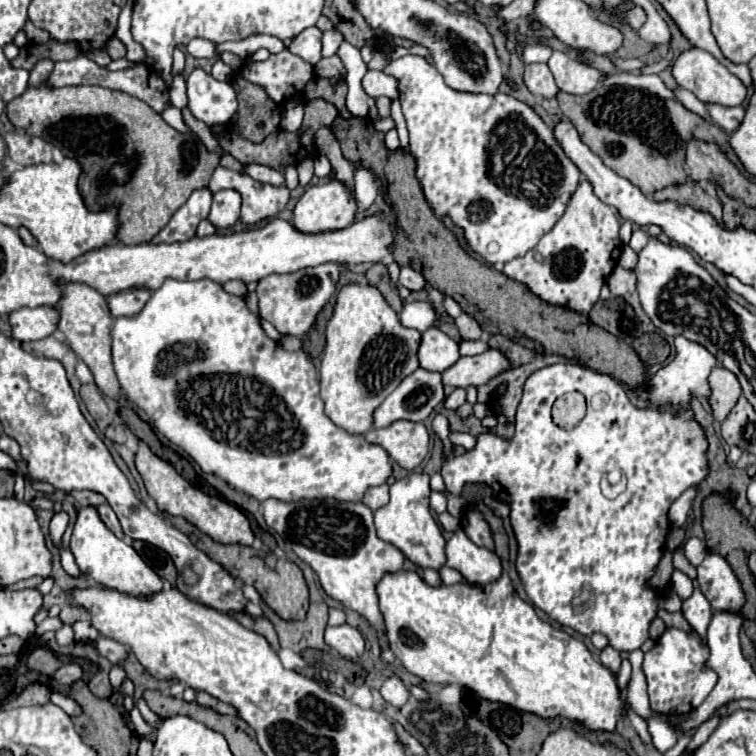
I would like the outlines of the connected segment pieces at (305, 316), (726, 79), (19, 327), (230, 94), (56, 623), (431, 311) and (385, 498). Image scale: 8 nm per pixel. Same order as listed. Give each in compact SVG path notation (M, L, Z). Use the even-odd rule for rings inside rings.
M321 264L315 268L303 268L303 270L297 270L291 274L271 274L257 282L259 316L269 320L281 334L303 336L313 326L317 312L335 294L337 280L339 280L337 264Z
M691 48L683 52L673 62L673 76L679 86L691 90L703 104L721 104L721 106L741 106L747 98L747 88L743 82L731 74L721 62L717 62L709 52L701 48Z
M53 306L39 308L21 308L9 314L11 334L19 342L31 342L45 336L51 336L57 328L59 314Z
M195 68L189 76L187 76L187 108L191 110L191 114L205 122L209 128L217 126L217 124L227 124L231 120L231 116L237 110L237 98L235 98L235 90L231 88L229 82L219 82L215 80L211 74L207 74L203 68Z
M45 618L41 624L37 624L37 634L41 636L41 634L45 634L45 632L55 632L55 630L59 630L63 626L63 622L59 620L59 618Z
M417 300L417 302L409 302L403 306L399 320L407 328L417 328L419 332L425 332L437 324L439 314L437 314L433 302Z
M381 484L381 486L373 486L365 492L363 504L367 504L371 510L377 510L381 506L385 506L389 502L389 486L387 484Z

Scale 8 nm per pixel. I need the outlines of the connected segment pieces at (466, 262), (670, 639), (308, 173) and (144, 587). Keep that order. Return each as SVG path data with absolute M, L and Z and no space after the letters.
M337 116L331 124L331 130L335 138L341 144L343 156L347 160L365 158L361 160L365 166L373 168L377 176L383 176L383 184L387 190L387 200L391 202L395 210L395 250L393 258L399 266L411 266L431 282L433 288L437 288L443 296L455 298L461 308L477 318L477 322L483 328L489 328L489 322L497 326L497 332L509 338L515 338L521 346L537 350L537 352L549 352L549 354L561 354L567 358L579 358L583 366L611 374L621 382L627 382L629 386L643 386L647 382L647 370L643 362L637 358L635 350L621 338L609 334L607 330L601 330L599 326L593 326L589 322L589 316L581 312L571 312L565 306L553 306L541 298L537 298L525 284L515 282L507 278L503 272L495 270L493 266L487 266L479 262L477 258L469 256L455 234L443 224L441 218L437 218L431 210L431 206L425 200L425 194L421 190L421 184L415 176L415 158L411 152L403 152L401 148L385 152L383 146L383 134L375 132L369 118L341 118Z
M667 628L655 646L643 656L643 674L649 686L649 706L663 716L683 716L695 710L711 692L713 670L705 666L709 658L709 648L701 642L701 636L691 630Z
M305 158L305 160L297 166L297 172L299 172L299 182L301 182L301 186L309 184L309 180L313 178L313 158Z
M85 508L79 512L79 520L75 522L75 530L69 544L77 566L83 570L89 578L93 578L97 584L103 584L107 588L115 588L119 592L127 592L133 596L149 596L153 592L161 590L161 578L141 560L141 556L129 546L127 542L119 540L101 520L95 508Z

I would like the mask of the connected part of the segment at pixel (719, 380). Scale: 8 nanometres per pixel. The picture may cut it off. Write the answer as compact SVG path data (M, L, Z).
M715 366L709 376L709 386L711 386L709 404L713 410L713 418L717 422L723 422L741 396L741 384L733 372L725 370L723 366Z

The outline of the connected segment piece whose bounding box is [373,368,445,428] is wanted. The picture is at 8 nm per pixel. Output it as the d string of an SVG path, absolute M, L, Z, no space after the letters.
M419 368L407 376L373 412L373 428L385 428L395 420L423 422L443 400L441 374Z

